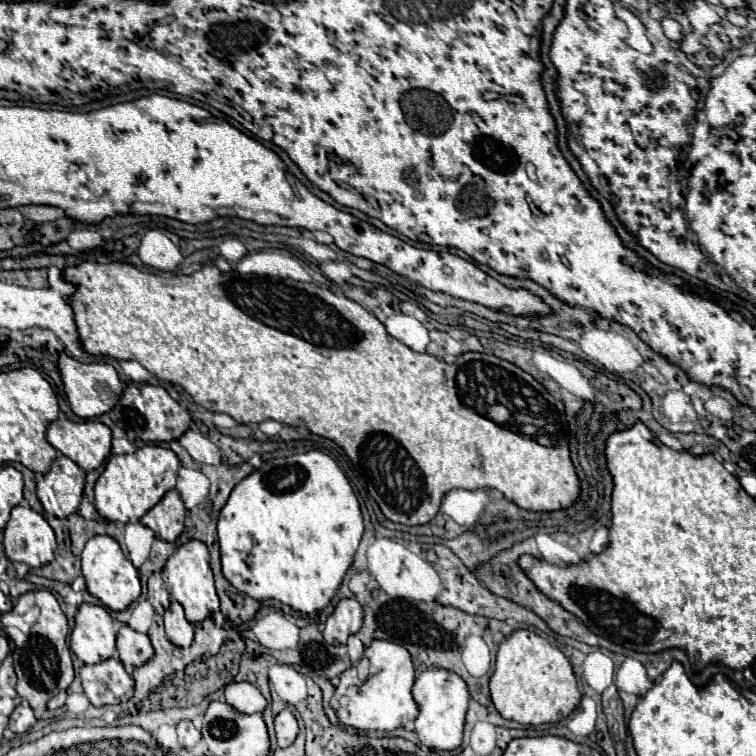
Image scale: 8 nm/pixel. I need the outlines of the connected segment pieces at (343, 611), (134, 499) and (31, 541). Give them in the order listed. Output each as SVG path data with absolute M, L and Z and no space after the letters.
M343 598L325 622L323 638L329 644L345 644L351 634L361 628L363 608L355 598Z
M143 446L133 454L111 456L105 472L95 482L95 510L111 522L137 522L149 508L153 508L167 490L175 488L179 460L173 450L161 446Z
M15 506L3 532L5 554L13 562L25 562L31 568L49 564L57 548L53 528L29 506Z

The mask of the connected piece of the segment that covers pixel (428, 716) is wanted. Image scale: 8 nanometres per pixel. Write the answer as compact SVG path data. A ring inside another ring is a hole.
M427 668L415 678L413 698L419 706L419 714L415 718L415 732L421 744L435 750L455 750L463 740L463 724L469 700L467 684L463 682L463 678L445 668Z

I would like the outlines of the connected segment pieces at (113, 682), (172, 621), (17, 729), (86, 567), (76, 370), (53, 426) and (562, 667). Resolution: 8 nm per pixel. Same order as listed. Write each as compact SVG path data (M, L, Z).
M109 658L81 668L83 690L93 706L113 706L133 696L133 676L119 658Z
M171 600L171 606L163 614L165 618L165 632L173 644L181 648L189 648L193 642L193 624L187 622L183 614L183 606L177 600Z
M21 702L9 716L9 730L15 734L23 734L27 732L33 724L37 722L37 718L33 716L33 710L27 702Z
M93 536L81 554L81 570L87 582L89 594L99 598L111 610L125 610L131 602L135 602L141 594L139 572L131 564L131 560L121 552L119 544L111 536Z
M65 352L59 354L59 374L61 374L61 380L63 380L63 388L65 388L65 396L71 404L71 410L81 416L81 418L93 418L93 416L101 416L105 412L111 410L113 406L113 398L109 394L101 394L97 392L97 384L105 384L109 390L121 390L121 380L119 380L119 374L117 370L107 364L107 362L89 362L89 364L83 364L71 356L67 356Z
M55 420L47 428L47 442L85 472L99 468L111 454L111 430L97 420Z
M515 630L499 644L489 688L491 700L503 718L533 726L559 722L567 718L581 702L577 678L567 656L551 646L547 638L529 630Z

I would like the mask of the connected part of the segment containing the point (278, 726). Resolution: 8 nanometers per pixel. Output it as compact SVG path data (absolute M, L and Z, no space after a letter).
M283 710L275 716L275 736L277 736L277 746L287 748L299 732L297 720L289 710Z

